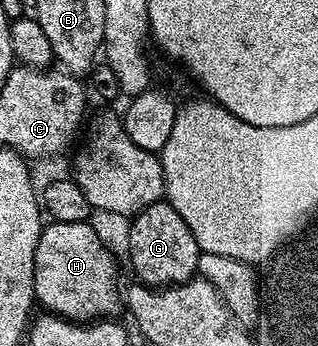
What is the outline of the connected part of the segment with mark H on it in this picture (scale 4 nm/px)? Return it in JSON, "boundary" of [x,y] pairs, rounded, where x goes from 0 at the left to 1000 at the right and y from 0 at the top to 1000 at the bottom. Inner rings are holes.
{"boundary":[[[154,642],[129,665],[107,731],[110,873],[123,884],[129,876],[142,902],[242,934],[362,913],[365,884],[384,876],[384,829],[377,841],[365,821],[365,760],[283,647]]]}

